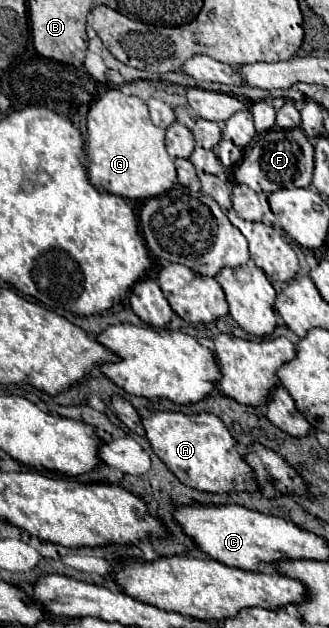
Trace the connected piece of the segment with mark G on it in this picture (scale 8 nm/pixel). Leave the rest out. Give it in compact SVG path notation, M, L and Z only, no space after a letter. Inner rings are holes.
M110 89L88 113L88 177L98 191L124 199L150 199L166 193L178 179L164 147L164 131L150 121L148 107L134 95Z

